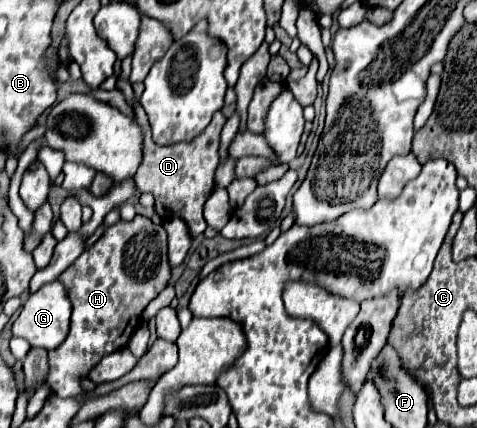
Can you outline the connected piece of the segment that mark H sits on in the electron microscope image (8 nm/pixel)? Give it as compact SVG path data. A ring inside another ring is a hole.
M136 216L132 222L120 220L110 226L94 246L84 250L78 260L60 274L58 282L66 288L72 302L72 318L66 340L48 352L50 372L46 382L56 396L82 400L86 390L80 380L88 376L102 356L126 346L126 338L130 340L130 334L140 324L144 308L170 282L172 268L166 250L166 230L150 218Z

